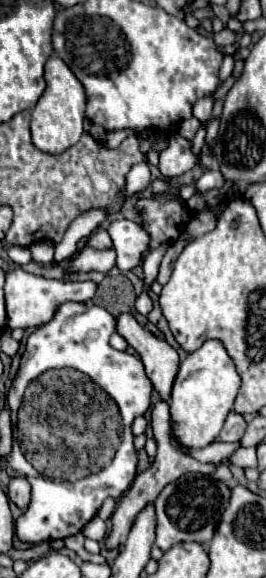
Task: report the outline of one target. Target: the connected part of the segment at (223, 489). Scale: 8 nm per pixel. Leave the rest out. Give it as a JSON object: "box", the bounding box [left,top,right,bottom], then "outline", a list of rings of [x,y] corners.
{"box":[154,474,232,552],"outline":[[[184,474],[178,482],[168,484],[154,500],[156,514],[158,514],[156,546],[162,552],[166,552],[178,542],[208,544],[222,518],[222,512],[228,508],[230,490],[232,488],[228,484],[206,474]]]}

